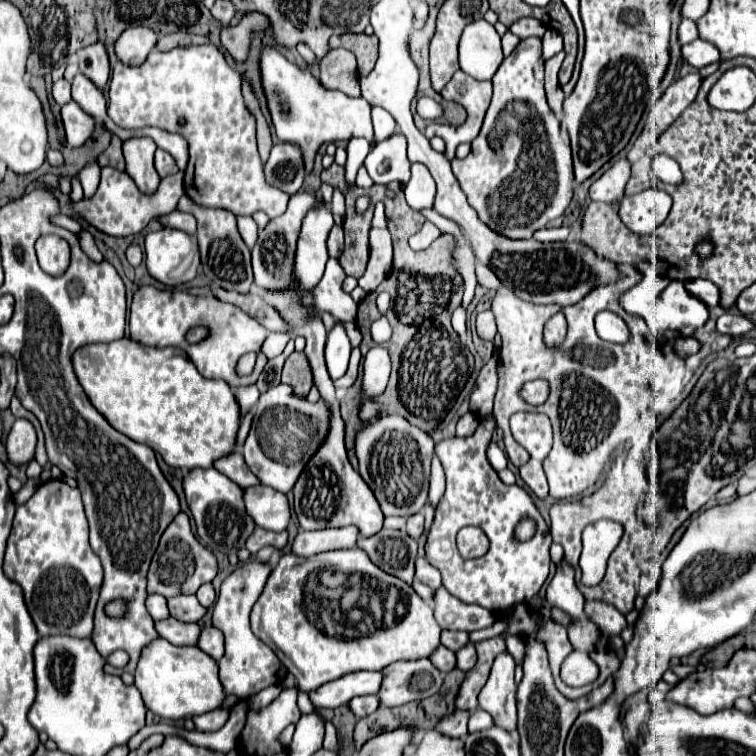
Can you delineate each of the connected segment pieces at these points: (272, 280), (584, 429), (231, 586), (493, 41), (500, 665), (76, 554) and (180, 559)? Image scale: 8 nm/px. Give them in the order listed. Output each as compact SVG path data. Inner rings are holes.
M294 193L290 195L288 209L284 215L270 219L270 223L258 231L258 243L252 249L252 269L254 269L254 283L262 289L274 289L286 285L290 277L290 269L294 265L294 251L296 251L296 239L300 233L300 223L310 207L314 207L318 201L314 195L308 193Z
M620 263L616 267L620 269L620 281L592 289L592 293L588 293L588 297L584 297L584 301L578 305L534 305L522 301L504 287L500 287L492 299L492 313L494 317L500 315L500 319L496 319L496 325L502 337L498 361L498 375L502 377L502 385L498 377L494 419L496 425L504 431L504 447L508 459L520 467L530 459L530 455L520 443L514 441L509 418L518 411L538 411L550 417L554 445L544 459L544 473L548 479L550 495L556 501L580 495L603 479L604 465L609 463L613 449L620 444L625 445L624 441L631 441L631 446L639 446L639 450L652 451L652 447L656 447L653 433L683 401L680 394L683 390L685 361L674 353L668 343L658 341L650 333L644 319L628 315L618 305L618 297L636 285L642 275L628 263ZM604 309L610 309L626 321L630 331L628 343L608 343L596 335L594 317ZM558 311L564 313L568 331L560 347L546 347L542 329L544 323ZM532 379L544 379L550 385L546 403L538 407L528 407L518 397L520 387Z
M258 559L240 565L222 581L212 609L212 625L224 633L224 649L226 649L224 657L218 661L220 683L224 685L226 693L238 697L252 697L254 693L266 689L268 685L282 683L288 673L286 667L276 657L276 653L260 639L256 639L256 635L250 631L250 609L260 597L270 571L272 571L270 565Z
M478 19L464 27L458 47L458 63L466 75L480 81L492 79L502 59L500 35L490 23Z
M510 653L496 657L488 683L480 691L480 707L488 711L494 725L506 729L516 737L516 683L514 683L514 659Z
M50 479L16 509L4 557L4 575L22 587L40 637L70 635L84 639L92 633L104 571L88 543L88 521L78 489Z
M178 513L172 525L164 531L160 545L152 557L150 571L148 571L148 593L160 593L166 599L174 595L186 595L186 593L196 593L196 589L212 581L218 573L218 563L216 557L210 549L200 545L200 541L192 535L190 519L186 513Z

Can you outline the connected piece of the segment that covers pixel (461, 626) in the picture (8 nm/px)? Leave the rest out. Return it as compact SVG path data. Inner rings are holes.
M444 587L434 591L434 617L442 629L476 631L490 627L496 615L480 605L468 605L452 597Z

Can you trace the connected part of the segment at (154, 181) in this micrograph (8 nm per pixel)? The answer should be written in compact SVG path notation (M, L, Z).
M128 139L124 141L126 173L134 179L136 187L152 195L160 185L160 175L154 169L154 151L156 143L152 139Z

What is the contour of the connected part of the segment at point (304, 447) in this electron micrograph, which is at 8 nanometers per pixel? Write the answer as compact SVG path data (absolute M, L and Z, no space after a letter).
M276 385L260 395L254 409L252 429L244 443L244 461L262 485L282 493L288 493L294 487L306 461L326 437L330 413L324 405L322 399L318 403L308 403L306 399L296 397L288 385Z

